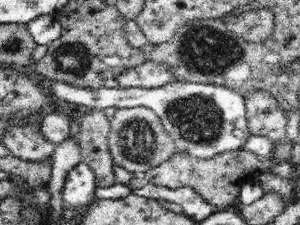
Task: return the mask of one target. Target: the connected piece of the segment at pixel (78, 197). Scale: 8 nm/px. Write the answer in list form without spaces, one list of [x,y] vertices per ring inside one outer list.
[[[78,163],[66,173],[66,182],[62,189],[62,198],[65,206],[79,209],[83,206],[90,208],[98,202],[94,197],[97,188],[96,176],[92,168],[86,163]]]

